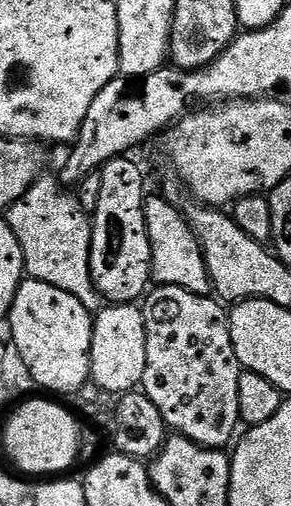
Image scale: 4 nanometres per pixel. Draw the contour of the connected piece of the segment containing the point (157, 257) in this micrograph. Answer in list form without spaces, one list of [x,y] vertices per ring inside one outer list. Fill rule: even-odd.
[[[149,195],[144,201],[144,217],[148,227],[148,237],[152,247],[152,280],[157,285],[169,284],[182,290],[190,290],[199,296],[207,296],[212,292],[212,280],[208,276],[208,267],[196,241],[192,228],[184,218],[184,214],[163,195]]]

